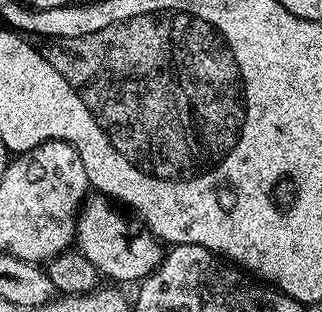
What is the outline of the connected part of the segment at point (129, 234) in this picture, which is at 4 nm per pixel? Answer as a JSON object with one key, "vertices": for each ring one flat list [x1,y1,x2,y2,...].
{"vertices":[[93,194,81,206,77,218,76,247,97,267,102,277,110,276,110,281,134,280,140,282,151,275,161,265,162,241,144,227,136,228,128,224,104,195]]}

